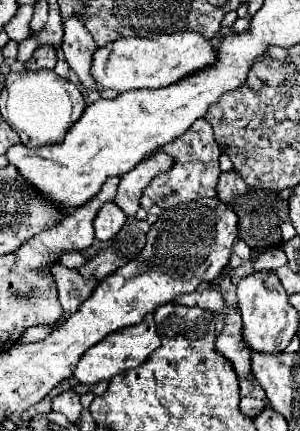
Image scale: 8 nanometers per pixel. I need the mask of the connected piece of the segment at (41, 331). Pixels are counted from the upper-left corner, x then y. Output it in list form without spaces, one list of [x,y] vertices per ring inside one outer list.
[[[54,323],[54,325],[36,325],[36,327],[30,327],[24,331],[24,335],[18,339],[18,341],[24,341],[24,343],[38,343],[42,341],[48,333],[52,333],[52,329],[56,329],[60,323]]]

